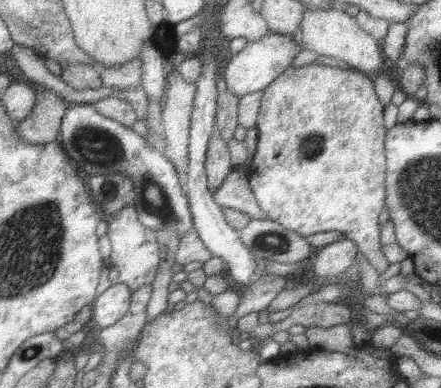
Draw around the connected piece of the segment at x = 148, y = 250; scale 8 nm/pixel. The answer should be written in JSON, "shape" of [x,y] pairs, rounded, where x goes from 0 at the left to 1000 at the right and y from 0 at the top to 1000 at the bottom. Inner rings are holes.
{"shape":[[[299,523],[290,534],[281,534],[268,554],[245,559],[245,595],[240,595],[249,631],[254,631],[254,657],[249,657],[249,678],[254,693],[268,698],[268,719],[263,729],[281,735],[295,755],[304,755],[308,745],[327,740],[327,735],[345,735],[354,704],[358,704],[358,683],[363,683],[363,637],[358,637],[358,616],[349,606],[345,590],[327,585],[313,570],[313,549],[299,534]]]}

